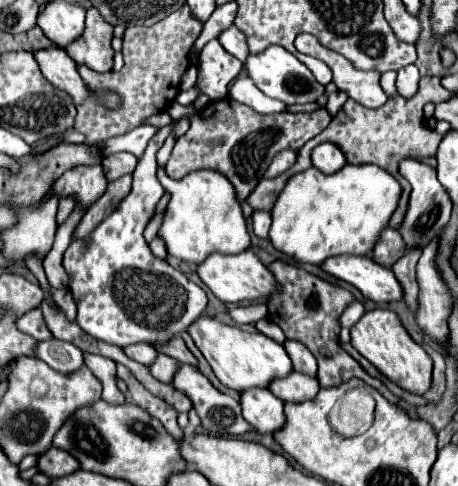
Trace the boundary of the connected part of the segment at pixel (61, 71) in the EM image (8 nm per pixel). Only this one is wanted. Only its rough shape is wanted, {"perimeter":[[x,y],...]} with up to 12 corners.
{"perimeter":[[59,46],[35,52],[43,76],[81,104],[89,96],[75,62]]}

